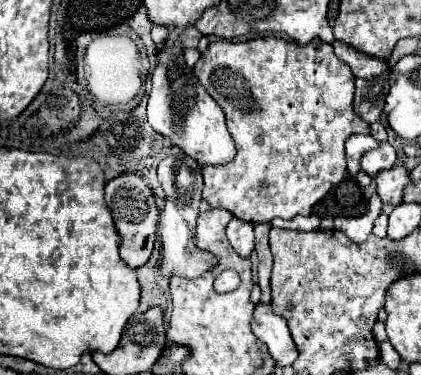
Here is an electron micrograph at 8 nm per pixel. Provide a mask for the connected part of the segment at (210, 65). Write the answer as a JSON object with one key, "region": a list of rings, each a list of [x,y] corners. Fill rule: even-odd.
{"region":[[[265,36],[265,38],[255,38],[255,40],[249,40],[249,42],[211,42],[209,48],[203,52],[203,56],[199,58],[199,62],[195,64],[195,76],[199,78],[199,82],[205,86],[205,90],[215,98],[215,102],[225,110],[227,114],[227,128],[233,136],[233,142],[235,142],[235,148],[237,148],[237,154],[231,162],[227,164],[217,164],[217,166],[201,166],[201,174],[203,174],[203,182],[205,182],[205,188],[203,188],[203,200],[207,200],[211,206],[219,206],[219,208],[225,208],[225,210],[231,210],[235,218],[239,220],[245,220],[245,222],[264,223],[271,222],[273,218],[293,218],[295,214],[303,214],[303,216],[309,216],[311,214],[311,208],[333,188],[337,186],[341,180],[345,180],[347,176],[347,166],[345,166],[345,152],[343,152],[343,144],[345,140],[355,134],[355,132],[369,132],[369,124],[359,118],[355,112],[353,112],[353,92],[355,92],[355,76],[351,72],[351,68],[341,62],[335,52],[333,52],[333,46],[331,44],[325,44],[321,40],[313,40],[311,44],[307,46],[299,46],[297,42],[291,42],[291,40],[283,40],[283,38],[275,38],[275,36]]]}

